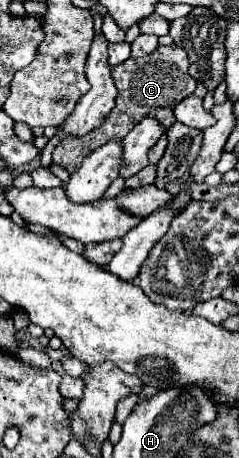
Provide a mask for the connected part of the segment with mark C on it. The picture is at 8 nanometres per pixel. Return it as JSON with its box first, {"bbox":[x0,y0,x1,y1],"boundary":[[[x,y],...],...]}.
{"bbox":[53,46,195,174],"boundary":[[[159,46],[153,54],[141,56],[141,58],[129,58],[125,64],[121,64],[125,70],[121,76],[115,76],[115,86],[119,90],[117,94],[117,102],[113,106],[113,110],[107,114],[105,122],[101,126],[97,126],[97,130],[91,130],[85,136],[67,136],[55,150],[53,150],[53,160],[65,168],[69,174],[73,170],[81,168],[83,158],[107,144],[113,138],[125,138],[125,134],[129,134],[133,130],[133,126],[137,126],[137,122],[141,122],[141,118],[145,116],[155,116],[157,120],[161,118],[161,124],[165,124],[165,128],[169,128],[175,118],[173,118],[173,108],[177,102],[181,102],[185,96],[195,92],[195,80],[189,76],[187,68],[189,68],[189,58],[185,54],[185,50],[177,48],[177,46]]]}

